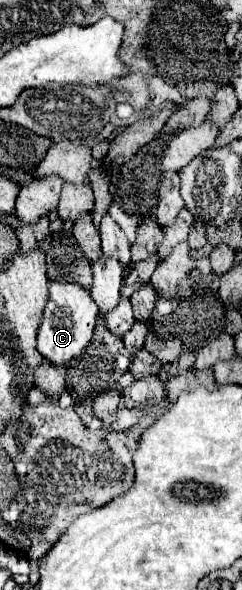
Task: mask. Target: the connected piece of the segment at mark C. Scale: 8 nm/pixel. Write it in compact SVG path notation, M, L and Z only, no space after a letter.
M49 279L49 301L41 315L39 331L37 331L37 349L43 357L53 361L55 365L69 365L77 359L87 343L91 341L93 329L97 325L99 307L93 301L91 293L73 281L53 281Z

